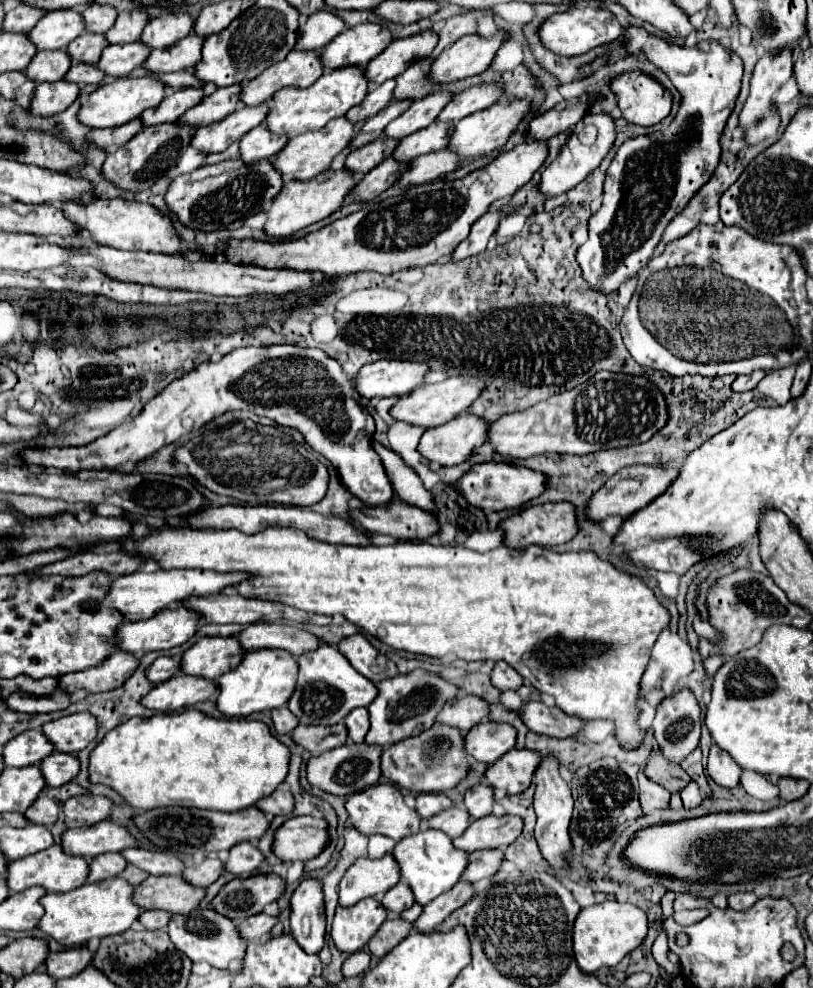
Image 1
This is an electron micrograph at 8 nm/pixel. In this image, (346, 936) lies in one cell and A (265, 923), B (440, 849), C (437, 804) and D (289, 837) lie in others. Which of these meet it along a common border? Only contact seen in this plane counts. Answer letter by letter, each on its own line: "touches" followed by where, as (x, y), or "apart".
A: apart
B: apart
C: apart
D: apart

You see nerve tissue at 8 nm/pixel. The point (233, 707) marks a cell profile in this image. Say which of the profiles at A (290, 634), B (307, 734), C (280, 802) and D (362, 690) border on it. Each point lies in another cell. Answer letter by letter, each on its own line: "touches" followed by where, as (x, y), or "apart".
A: touches (273, 648)
B: apart
C: apart
D: touches (296, 681)

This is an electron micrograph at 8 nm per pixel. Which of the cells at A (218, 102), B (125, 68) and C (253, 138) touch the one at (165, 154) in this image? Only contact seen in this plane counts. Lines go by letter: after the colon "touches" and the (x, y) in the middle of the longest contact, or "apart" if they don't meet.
A: touches (186, 124)
B: apart
C: apart

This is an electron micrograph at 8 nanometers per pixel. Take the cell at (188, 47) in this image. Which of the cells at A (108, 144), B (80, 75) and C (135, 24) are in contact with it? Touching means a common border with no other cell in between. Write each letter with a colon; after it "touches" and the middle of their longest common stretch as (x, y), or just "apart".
A: apart
B: apart
C: apart

